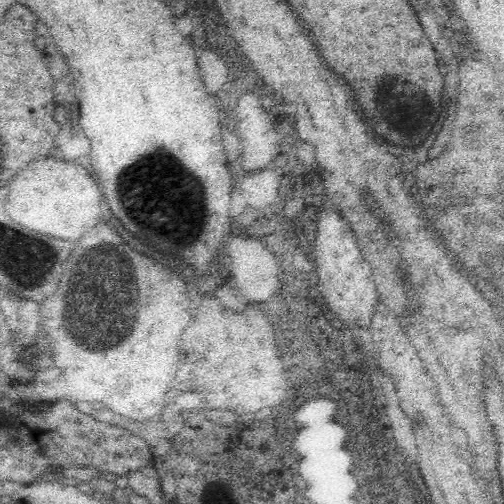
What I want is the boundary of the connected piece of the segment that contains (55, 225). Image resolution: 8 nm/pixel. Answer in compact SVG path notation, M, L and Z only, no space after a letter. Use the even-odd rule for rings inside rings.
M52 155L32 159L6 186L9 188L5 200L7 216L14 223L46 236L60 240L78 240L84 232L98 224L102 214L102 194L98 190L98 184L90 178L88 170Z

